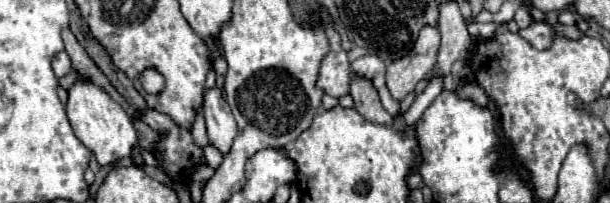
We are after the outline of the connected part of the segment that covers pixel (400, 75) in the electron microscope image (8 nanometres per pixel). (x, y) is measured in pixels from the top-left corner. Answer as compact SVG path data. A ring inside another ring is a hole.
M427 26L423 28L423 32L419 32L413 52L389 64L387 82L389 92L395 100L401 102L409 92L413 92L417 82L423 80L423 76L433 68L439 50L439 40L441 40L439 30Z

